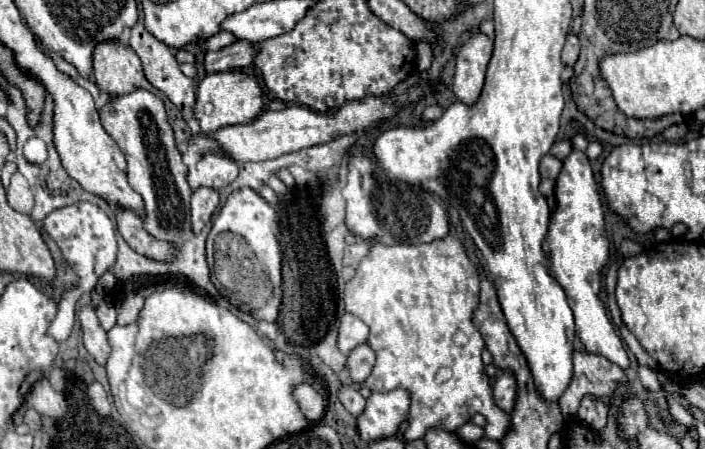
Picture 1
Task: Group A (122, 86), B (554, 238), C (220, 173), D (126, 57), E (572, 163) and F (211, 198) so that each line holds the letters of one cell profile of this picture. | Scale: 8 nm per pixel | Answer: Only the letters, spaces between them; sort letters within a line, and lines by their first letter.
A D
B E
C
F

